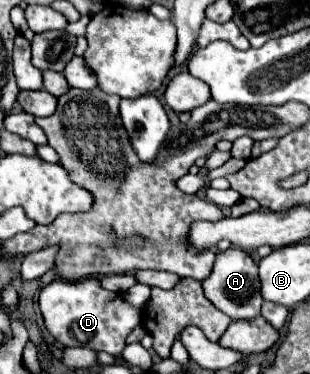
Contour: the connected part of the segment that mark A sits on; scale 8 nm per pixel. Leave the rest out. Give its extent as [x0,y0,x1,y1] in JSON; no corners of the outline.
[203,246,263,320]

